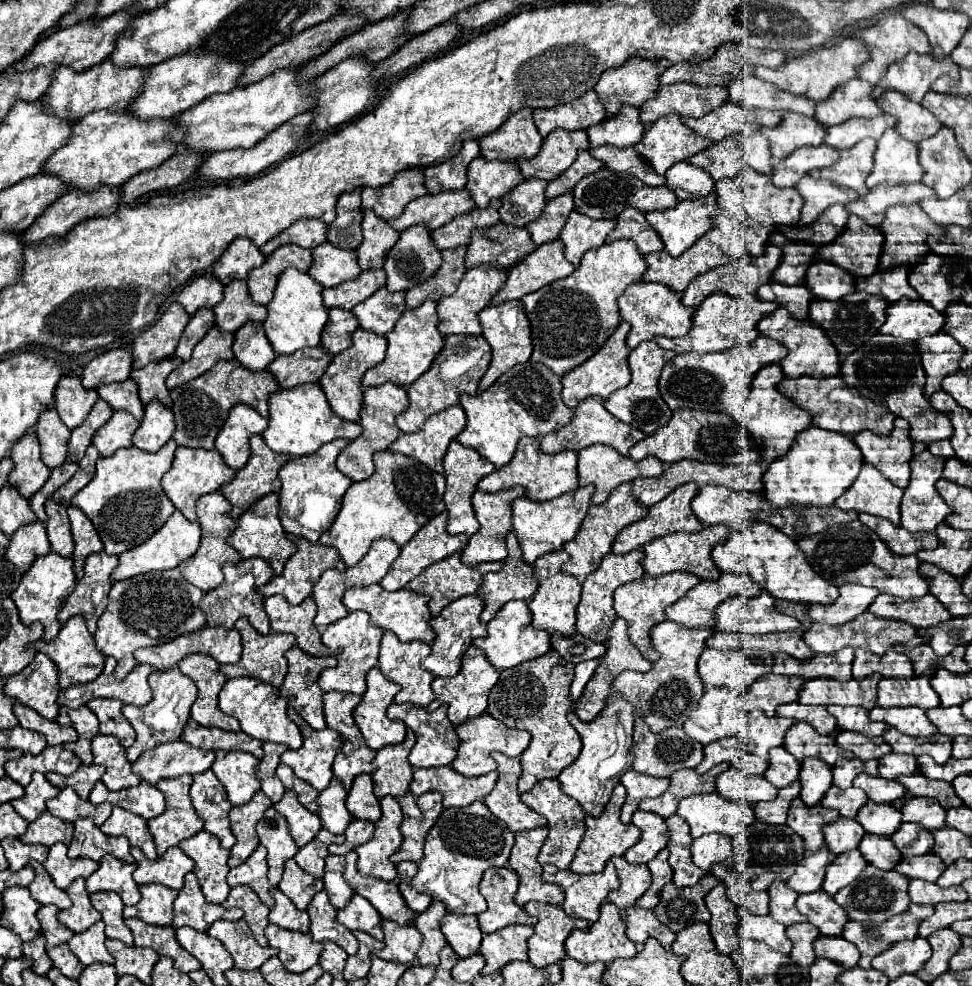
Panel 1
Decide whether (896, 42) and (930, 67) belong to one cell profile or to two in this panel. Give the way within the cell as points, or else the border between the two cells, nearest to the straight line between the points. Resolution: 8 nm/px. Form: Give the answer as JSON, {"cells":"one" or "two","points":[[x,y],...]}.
{"cells":"two","points":[[875,85],[878,85],[884,79],[887,69],[893,63],[903,60],[908,52],[916,51],[920,54],[931,54]]}

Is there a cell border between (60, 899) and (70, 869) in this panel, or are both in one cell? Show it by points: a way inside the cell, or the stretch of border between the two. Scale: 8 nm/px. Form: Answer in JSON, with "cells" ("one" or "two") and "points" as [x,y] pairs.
{"cells":"two","points":[[43,863],[46,872],[52,877],[54,884],[58,886],[58,888],[61,888],[62,890],[66,891]]}

